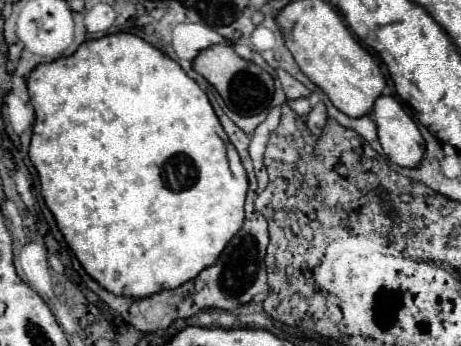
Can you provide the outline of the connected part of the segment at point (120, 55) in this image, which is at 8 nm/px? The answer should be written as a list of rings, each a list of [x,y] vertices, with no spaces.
[[[116,33],[106,35],[96,41],[86,41],[80,49],[70,55],[56,59],[52,63],[38,65],[28,79],[30,101],[36,111],[36,123],[32,131],[32,145],[30,145],[30,161],[38,171],[42,197],[46,207],[52,211],[64,241],[84,267],[84,271],[98,281],[106,291],[124,297],[150,297],[164,289],[176,289],[178,285],[194,279],[200,271],[214,265],[222,249],[228,241],[240,231],[244,223],[244,197],[248,191],[248,177],[238,159],[238,153],[228,141],[206,93],[198,87],[198,83],[188,77],[182,67],[166,57],[162,51],[146,43],[142,37],[132,33]]]

